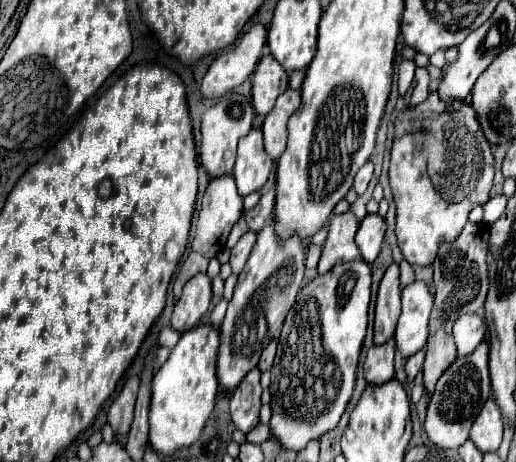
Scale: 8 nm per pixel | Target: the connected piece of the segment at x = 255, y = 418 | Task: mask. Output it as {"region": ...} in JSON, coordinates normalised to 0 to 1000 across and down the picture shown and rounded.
{"region":[[[494,797],[486,801],[471,827],[455,840],[448,861],[448,905],[459,931],[471,939],[486,935],[502,918],[502,887],[506,887],[506,805]]]}

